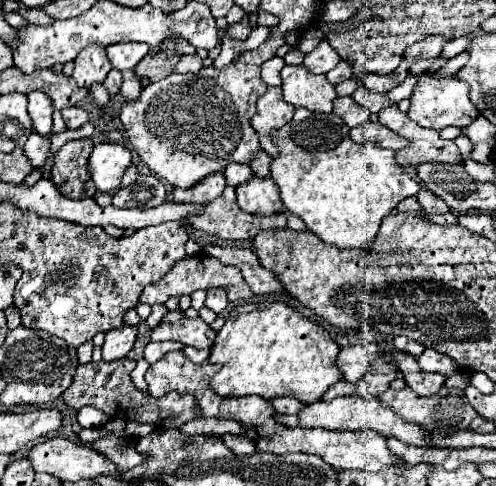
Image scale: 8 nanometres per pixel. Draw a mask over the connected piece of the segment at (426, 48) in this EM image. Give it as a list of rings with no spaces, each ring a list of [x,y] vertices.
[[[429,35],[423,41],[417,41],[411,47],[407,47],[405,57],[407,59],[435,59],[441,55],[441,49],[447,41],[449,39],[445,39],[441,35]]]

